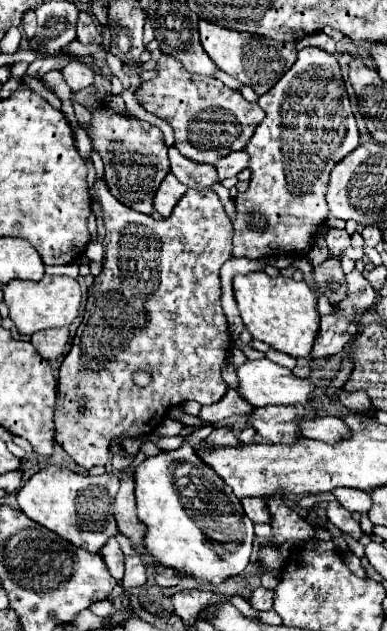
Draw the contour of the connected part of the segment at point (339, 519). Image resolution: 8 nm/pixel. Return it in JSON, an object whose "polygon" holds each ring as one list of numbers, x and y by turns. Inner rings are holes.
{"polygon":[[330,501,326,507,326,515,328,519,344,533,348,533,352,539,360,539,364,533,360,529,360,525,352,519,352,513,346,511,338,501]]}

